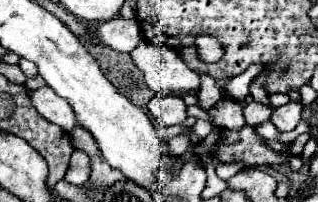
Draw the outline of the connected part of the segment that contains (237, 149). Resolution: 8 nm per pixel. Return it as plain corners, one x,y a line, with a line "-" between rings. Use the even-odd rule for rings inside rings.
245,125
241,131
221,131
221,135
223,139
215,143
215,159
221,163
243,161
247,167
263,167
279,165
289,157
289,147
283,155
275,153
249,125

